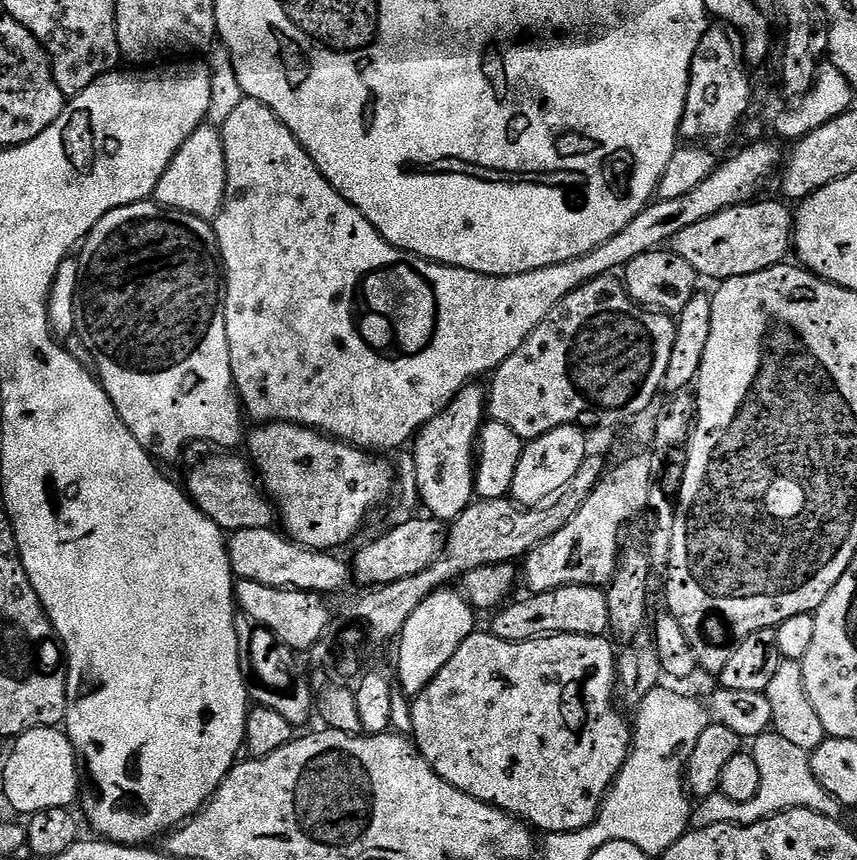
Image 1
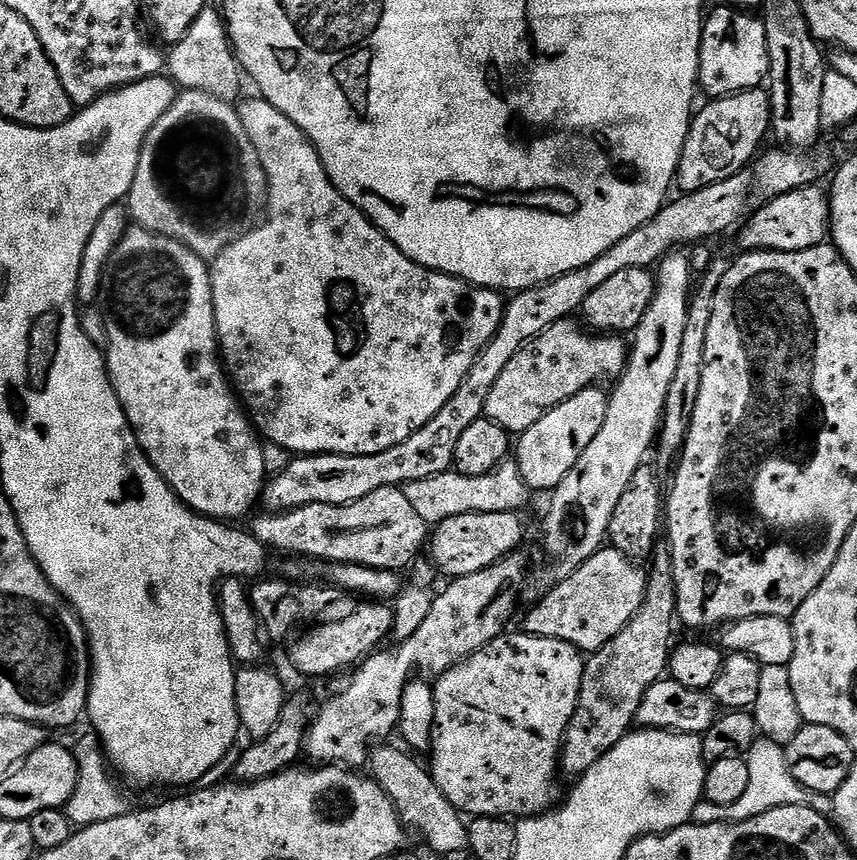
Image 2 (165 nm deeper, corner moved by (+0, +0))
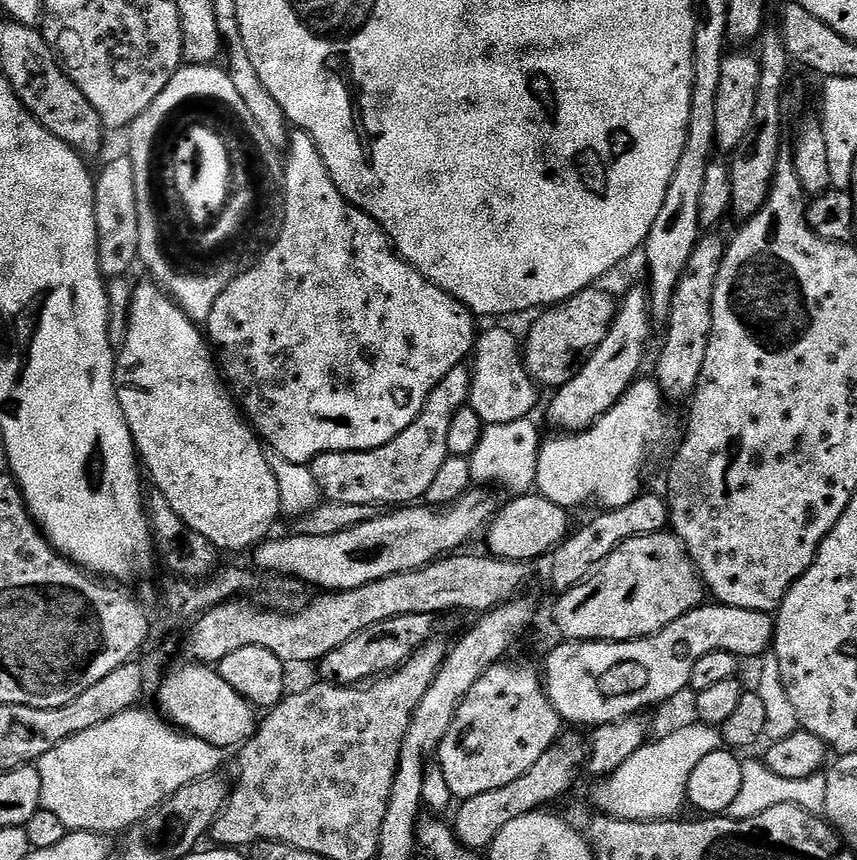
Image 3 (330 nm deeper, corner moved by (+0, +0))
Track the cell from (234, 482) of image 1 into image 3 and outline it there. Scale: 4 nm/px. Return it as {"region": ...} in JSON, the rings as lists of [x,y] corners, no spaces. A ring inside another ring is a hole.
{"region":[[[467,363],[454,366],[438,386],[426,398],[426,406],[414,418],[414,422],[398,438],[386,442],[386,446],[378,446],[375,450],[365,452],[323,452],[311,461],[310,467],[314,474],[314,482],[320,488],[320,495],[325,501],[346,506],[380,506],[380,504],[394,504],[390,506],[412,506],[424,500],[426,490],[430,490],[438,470],[442,470],[442,462],[449,458],[446,441],[450,431],[450,422],[458,410],[469,407],[468,399],[472,389],[472,374]]]}

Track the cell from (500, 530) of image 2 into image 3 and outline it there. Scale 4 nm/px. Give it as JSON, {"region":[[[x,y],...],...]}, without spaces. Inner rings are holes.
{"region":[[[539,494],[517,495],[509,500],[509,504],[505,508],[503,505],[493,516],[492,523],[486,529],[487,551],[491,555],[500,560],[535,562],[539,556],[544,556],[551,548],[556,548],[568,539],[569,509],[558,506]]]}

